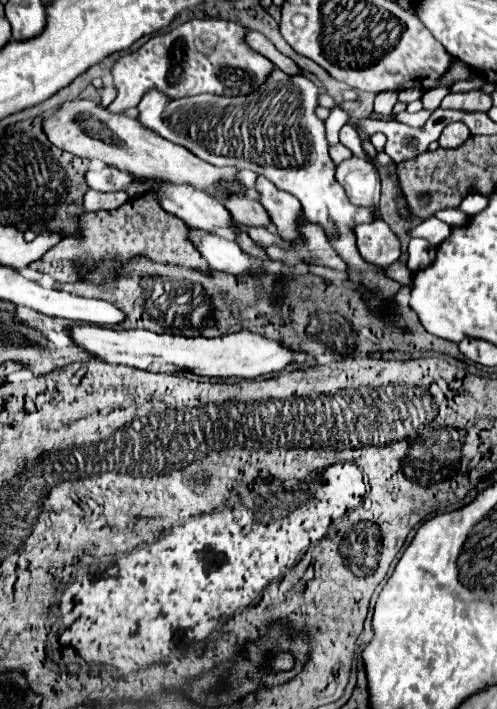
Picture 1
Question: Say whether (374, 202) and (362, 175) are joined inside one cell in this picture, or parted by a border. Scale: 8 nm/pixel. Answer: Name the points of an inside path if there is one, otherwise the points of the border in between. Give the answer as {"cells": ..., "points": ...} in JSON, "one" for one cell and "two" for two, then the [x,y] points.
{"cells":"one","points":[[368,190]]}

